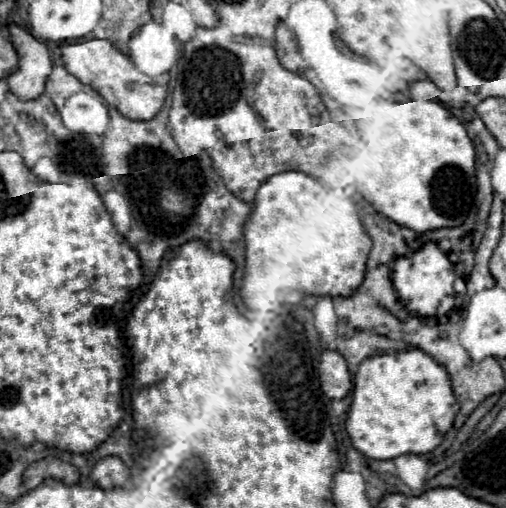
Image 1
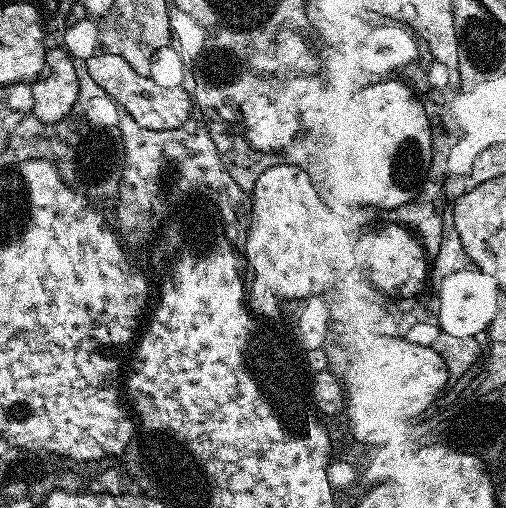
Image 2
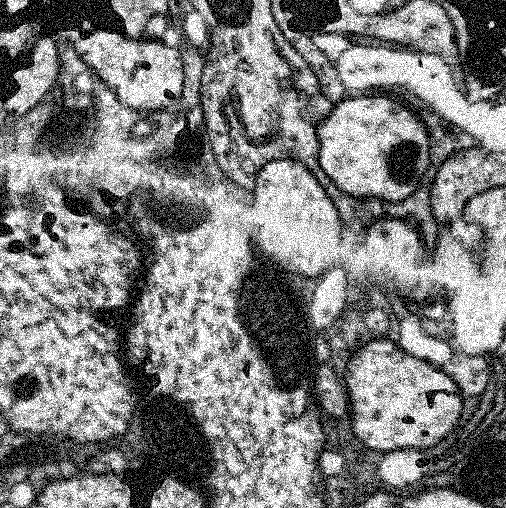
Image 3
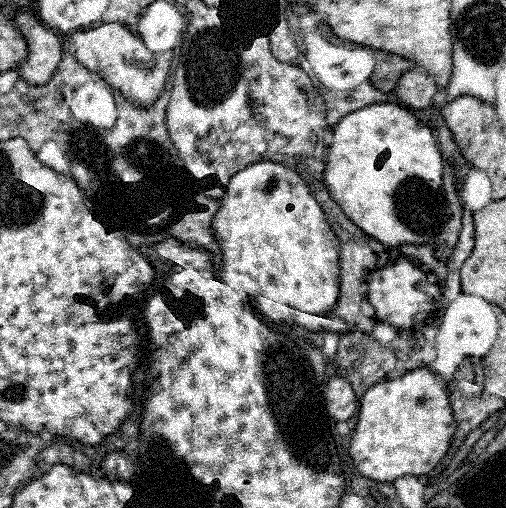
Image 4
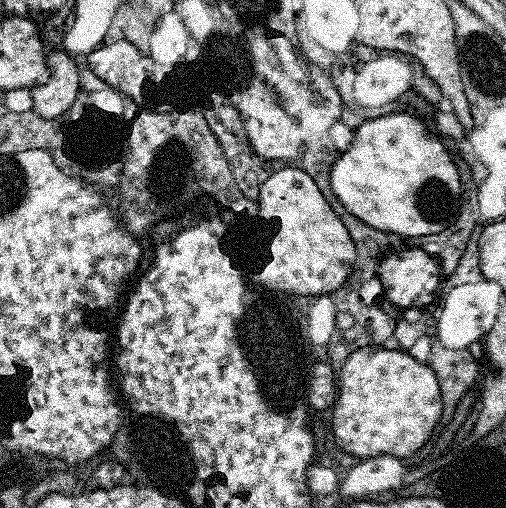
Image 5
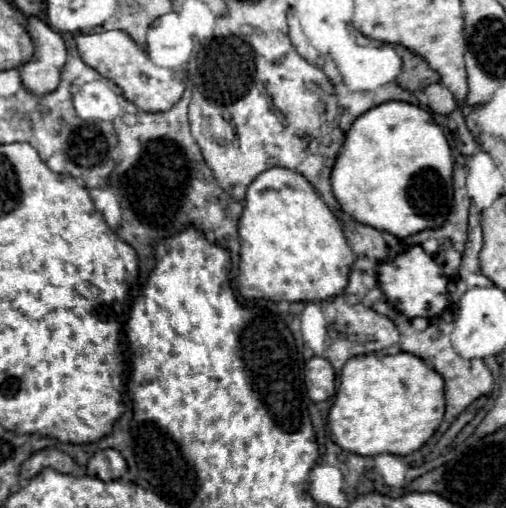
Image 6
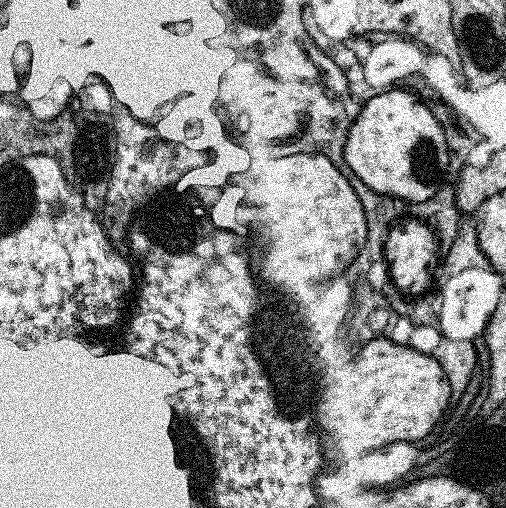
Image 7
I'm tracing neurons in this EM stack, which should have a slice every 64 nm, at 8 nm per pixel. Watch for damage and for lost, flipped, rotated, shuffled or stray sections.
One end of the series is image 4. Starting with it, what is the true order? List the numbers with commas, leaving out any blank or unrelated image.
4, 1, 6, 5, 2, 7, 3

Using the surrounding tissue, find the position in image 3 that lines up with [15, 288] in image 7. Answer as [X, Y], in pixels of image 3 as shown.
[20, 270]

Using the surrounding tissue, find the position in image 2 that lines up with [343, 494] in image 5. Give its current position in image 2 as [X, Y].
[361, 487]

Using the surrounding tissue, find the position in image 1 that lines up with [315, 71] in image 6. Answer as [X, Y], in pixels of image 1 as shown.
[306, 82]

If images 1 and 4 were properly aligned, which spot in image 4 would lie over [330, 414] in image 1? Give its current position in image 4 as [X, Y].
[338, 436]

